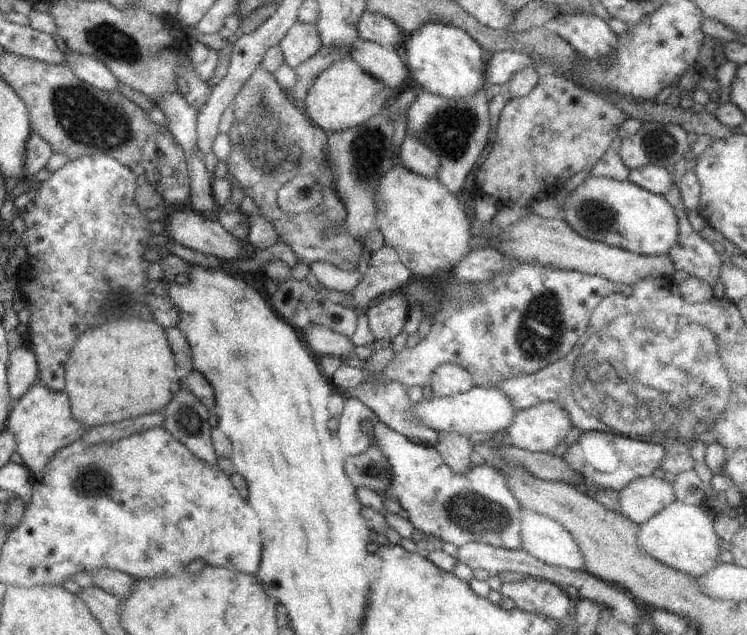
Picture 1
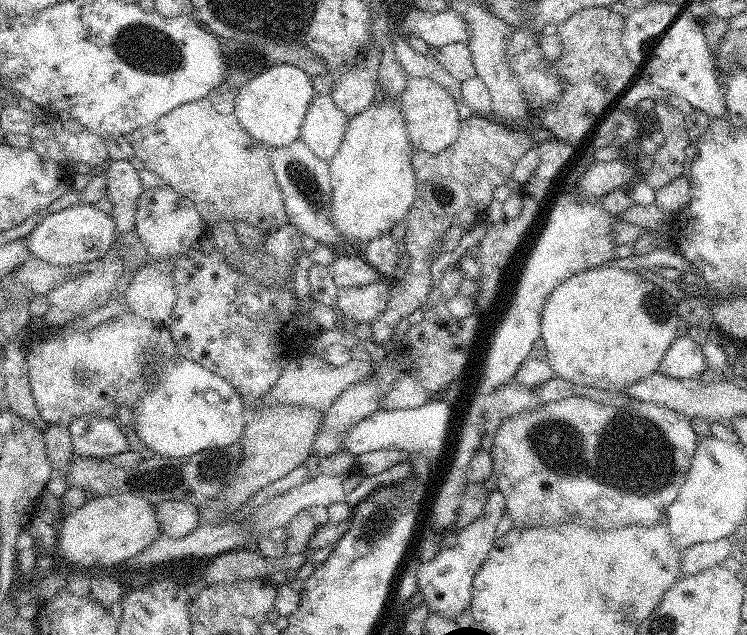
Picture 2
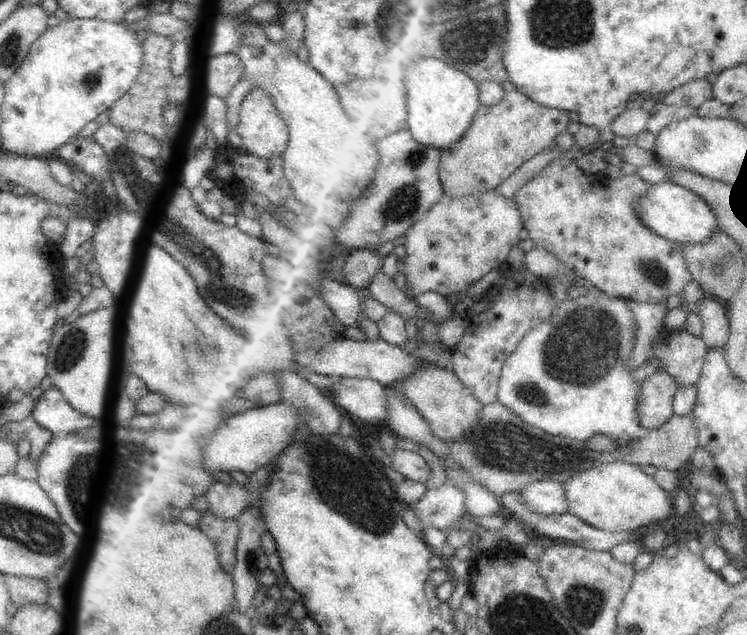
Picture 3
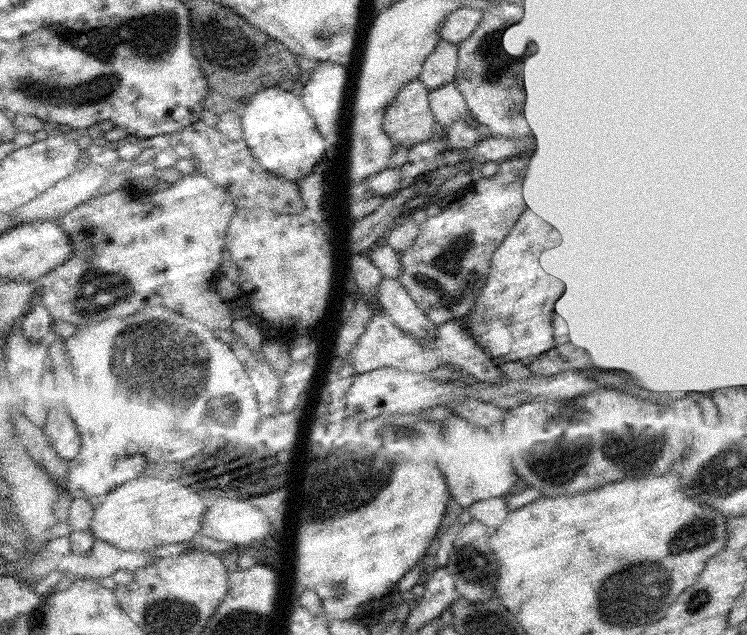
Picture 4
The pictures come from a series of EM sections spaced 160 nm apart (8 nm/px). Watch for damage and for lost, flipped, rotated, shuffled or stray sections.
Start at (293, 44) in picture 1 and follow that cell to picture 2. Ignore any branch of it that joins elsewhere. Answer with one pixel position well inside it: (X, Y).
(456, 58)

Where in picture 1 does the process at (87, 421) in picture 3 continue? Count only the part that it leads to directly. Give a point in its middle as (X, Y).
(22, 365)

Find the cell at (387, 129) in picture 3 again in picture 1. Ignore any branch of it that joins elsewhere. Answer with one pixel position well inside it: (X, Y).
(413, 154)

